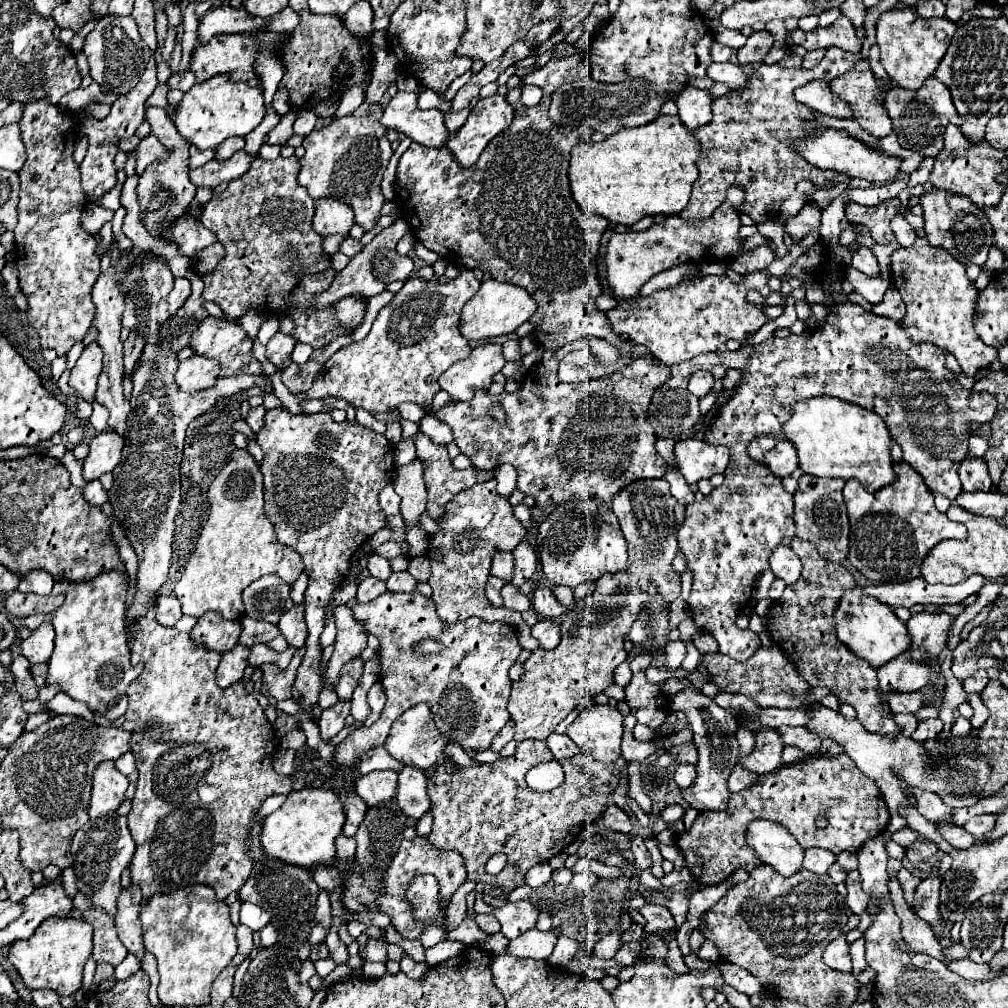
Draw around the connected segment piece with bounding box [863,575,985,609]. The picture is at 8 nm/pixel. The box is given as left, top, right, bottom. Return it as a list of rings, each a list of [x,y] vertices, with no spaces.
[[[971,575],[965,583],[957,583],[957,585],[931,585],[925,579],[917,577],[905,583],[869,585],[863,589],[863,593],[895,609],[895,607],[911,607],[915,603],[923,603],[923,605],[961,603],[971,593],[977,593],[983,587],[983,583],[985,579],[981,579],[981,575]]]

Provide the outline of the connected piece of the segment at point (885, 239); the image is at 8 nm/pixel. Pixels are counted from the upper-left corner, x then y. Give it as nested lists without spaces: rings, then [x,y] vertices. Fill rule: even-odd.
[[[889,199],[889,201],[883,201],[875,207],[863,207],[863,205],[857,205],[857,203],[851,203],[847,205],[847,211],[865,211],[863,217],[861,217],[861,223],[865,223],[873,235],[873,241],[879,243],[879,245],[889,245],[891,243],[891,227],[889,227],[889,221],[893,217],[893,211],[899,209],[899,199]]]

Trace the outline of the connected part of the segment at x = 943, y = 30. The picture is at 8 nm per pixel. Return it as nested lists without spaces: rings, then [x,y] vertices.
[[[891,9],[881,13],[877,19],[877,45],[881,49],[881,65],[891,81],[903,89],[917,91],[937,69],[955,29],[957,25],[947,17],[921,19],[913,9]]]

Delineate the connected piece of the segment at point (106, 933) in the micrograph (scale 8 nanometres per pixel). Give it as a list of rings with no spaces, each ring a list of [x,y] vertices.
[[[93,907],[83,913],[83,919],[87,923],[91,923],[95,929],[93,959],[97,963],[109,963],[109,965],[117,967],[125,959],[127,949],[117,937],[117,931],[113,927],[113,917],[109,917],[109,913],[105,909]]]

